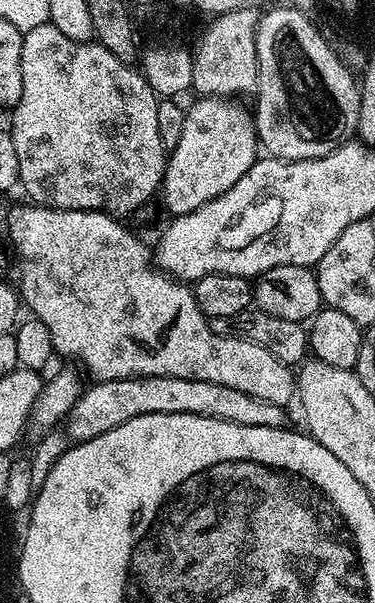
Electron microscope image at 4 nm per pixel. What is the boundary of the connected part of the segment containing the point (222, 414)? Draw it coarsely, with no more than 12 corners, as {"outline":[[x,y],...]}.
{"outline":[[167,374],[95,382],[66,419],[73,443],[134,416],[193,414],[281,428],[285,407]]}

